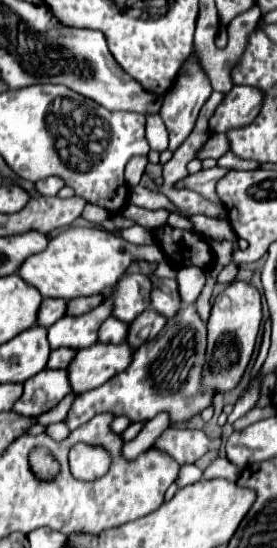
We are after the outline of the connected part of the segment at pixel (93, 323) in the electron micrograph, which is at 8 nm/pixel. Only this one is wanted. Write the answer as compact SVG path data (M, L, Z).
M103 303L101 307L79 315L79 317L63 317L57 323L53 323L47 329L47 339L51 349L59 349L59 347L71 347L71 349L85 349L91 347L93 343L97 343L97 331L103 323L103 319L107 319L111 315L111 303Z

